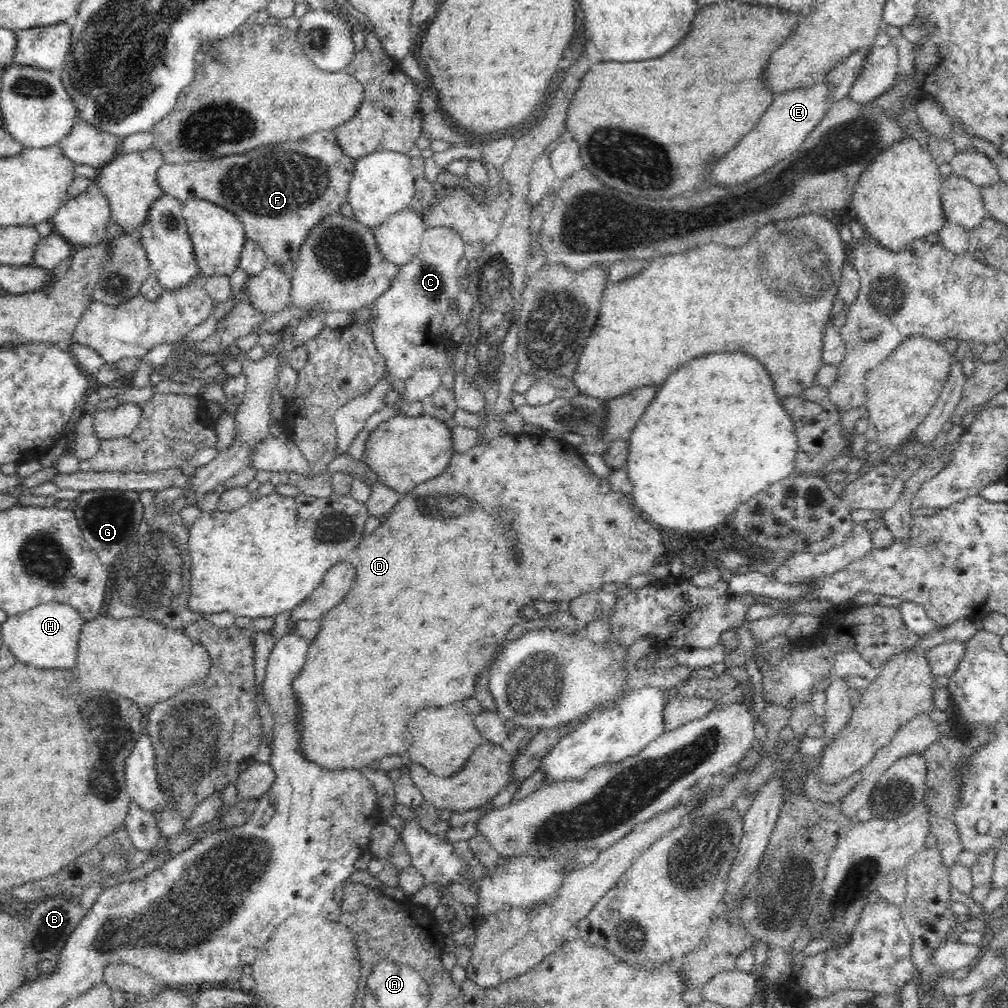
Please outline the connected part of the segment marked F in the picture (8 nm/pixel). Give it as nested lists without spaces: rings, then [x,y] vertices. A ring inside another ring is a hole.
[[[333,130],[310,134],[306,140],[270,144],[248,154],[230,154],[202,162],[164,164],[158,169],[157,183],[166,193],[180,202],[202,199],[228,209],[238,217],[246,230],[246,237],[257,242],[266,254],[268,265],[281,266],[298,260],[302,244],[310,230],[329,214],[338,213],[340,205],[348,204],[347,192],[354,172],[355,159],[342,152]]]

